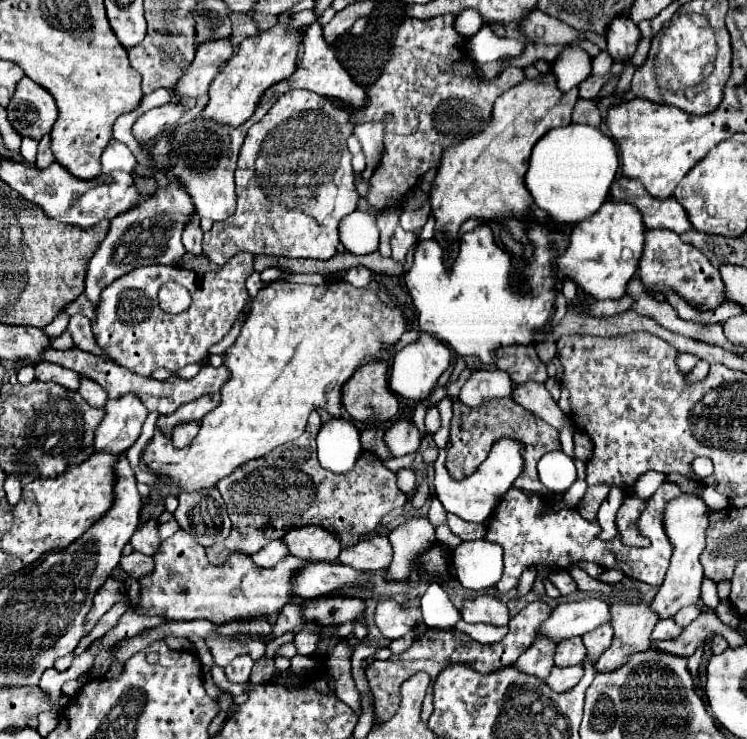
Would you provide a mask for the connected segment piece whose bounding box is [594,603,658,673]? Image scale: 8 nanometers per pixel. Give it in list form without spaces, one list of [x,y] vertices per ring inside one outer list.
[[[612,603],[610,625],[614,629],[612,645],[600,655],[594,669],[600,673],[616,671],[626,665],[630,655],[650,649],[650,633],[658,615],[646,603]]]

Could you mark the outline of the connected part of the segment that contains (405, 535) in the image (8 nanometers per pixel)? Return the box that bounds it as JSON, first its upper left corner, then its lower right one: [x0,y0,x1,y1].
[384,517,434,583]

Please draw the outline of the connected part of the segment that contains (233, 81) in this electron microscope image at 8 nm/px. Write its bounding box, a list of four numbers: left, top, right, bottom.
[200,13,302,127]

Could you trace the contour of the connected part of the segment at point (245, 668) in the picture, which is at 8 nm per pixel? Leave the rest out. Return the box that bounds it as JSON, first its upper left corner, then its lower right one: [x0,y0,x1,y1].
[224,655,252,683]

